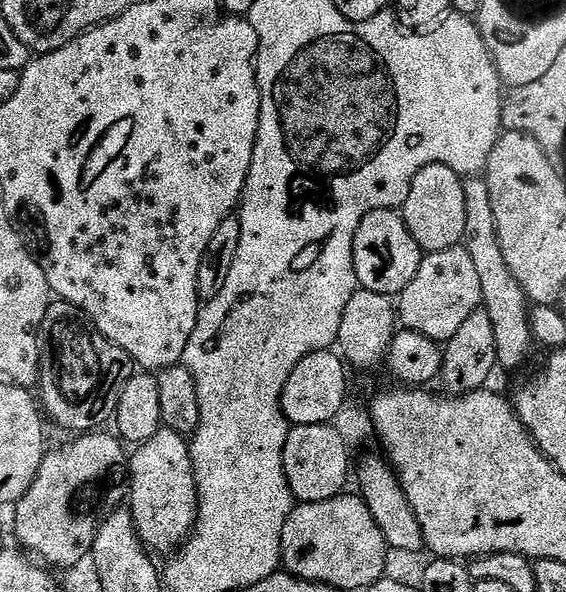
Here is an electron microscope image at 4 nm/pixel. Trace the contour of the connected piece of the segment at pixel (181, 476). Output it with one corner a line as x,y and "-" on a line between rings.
162,429
151,441
140,444
137,451
132,452
127,463
127,507
133,512
133,520
137,526
137,536
150,552
169,551
173,553
193,534
193,526
197,523
197,482
195,469
189,452
190,440
186,436
168,429

